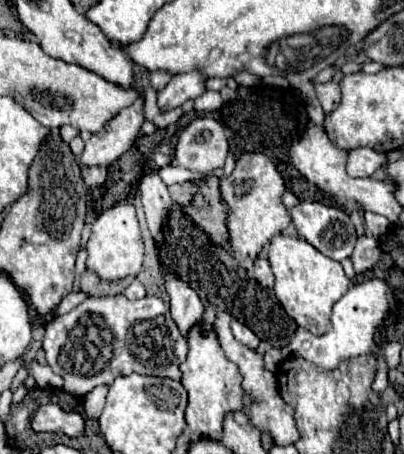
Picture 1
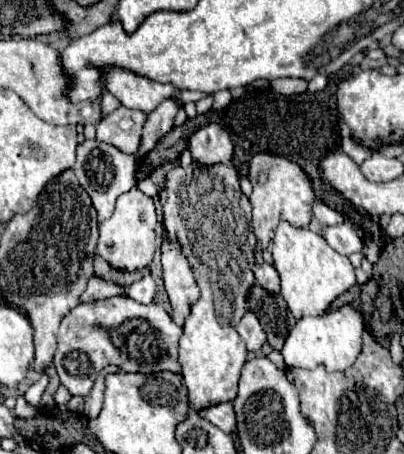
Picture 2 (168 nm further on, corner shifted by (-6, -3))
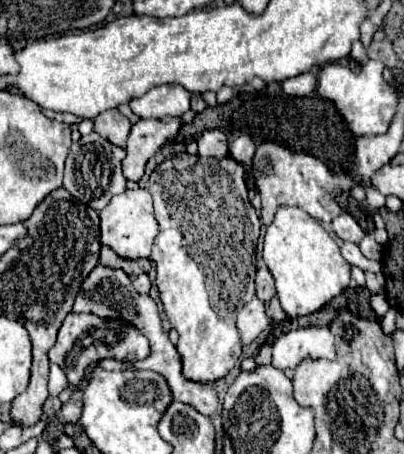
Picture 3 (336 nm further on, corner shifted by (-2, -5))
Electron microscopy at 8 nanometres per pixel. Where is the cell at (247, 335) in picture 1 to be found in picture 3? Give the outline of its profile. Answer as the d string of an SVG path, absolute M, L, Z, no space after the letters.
M258 298L250 300L238 314L238 330L244 344L250 344L258 338L260 332L264 332L268 326L268 318L264 314L264 302Z

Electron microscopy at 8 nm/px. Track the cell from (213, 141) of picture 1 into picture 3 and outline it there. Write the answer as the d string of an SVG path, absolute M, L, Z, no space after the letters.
M206 130L198 138L198 154L206 158L226 158L228 156L228 144L226 136L220 130Z

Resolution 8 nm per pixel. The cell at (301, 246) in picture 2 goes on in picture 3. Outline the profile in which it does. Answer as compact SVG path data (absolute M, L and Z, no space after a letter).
M282 206L264 236L264 262L276 280L278 298L288 318L320 310L350 284L350 264L342 258L334 238L304 210Z

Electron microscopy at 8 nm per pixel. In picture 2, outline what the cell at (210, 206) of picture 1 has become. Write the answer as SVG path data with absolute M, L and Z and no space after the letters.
M192 162L190 166L174 166L164 180L166 184L160 190L164 208L162 230L188 258L200 288L200 298L190 306L190 316L184 324L178 356L190 408L196 410L236 398L240 370L246 362L246 346L236 332L236 324L248 312L248 292L254 286L254 274L256 284L270 294L280 292L280 276L272 264L260 264L252 272L252 206L240 190L234 166L202 166Z

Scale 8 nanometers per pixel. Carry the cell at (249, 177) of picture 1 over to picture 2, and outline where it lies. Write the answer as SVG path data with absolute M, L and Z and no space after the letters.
M260 152L250 162L250 176L248 178L254 186L250 202L254 208L252 210L252 214L254 214L252 224L254 224L254 234L258 238L258 250L266 248L266 244L272 240L280 220L288 220L290 224L296 224L296 226L308 226L310 224L316 194L312 190L310 178L306 176L306 172L296 162L290 162L284 156Z

